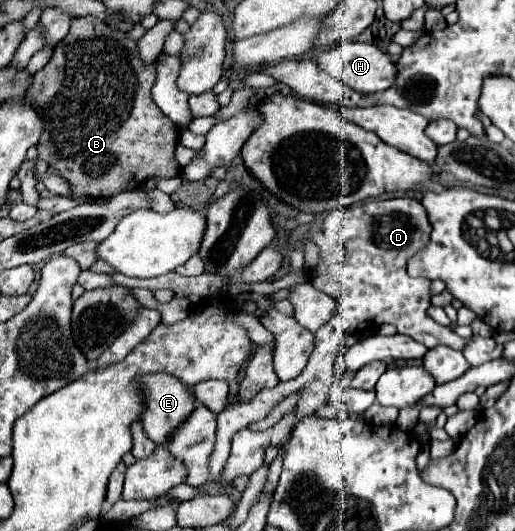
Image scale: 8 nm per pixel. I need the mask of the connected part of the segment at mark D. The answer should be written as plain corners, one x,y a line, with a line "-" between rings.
398,197
386,201
364,201
334,211
334,217
336,217
336,231
338,231
336,245
330,249
326,257
318,261
316,269
312,271
310,283
322,293
328,293
338,301
336,315
316,333
316,349
310,355
308,367
300,377
288,383
278,383
274,389
262,391
262,395
254,397
250,403
234,403
232,407
224,409
218,415
216,449
210,457
210,479
220,477
230,453
232,435
236,431
248,427
254,421
264,419
274,405
278,405
284,397
296,393
310,381
332,379
336,357
344,351
342,349
344,335
352,335
358,331
376,331
380,325
390,323
402,335
416,339
428,349
436,345
448,345
452,349
462,351
466,343
470,343
470,339
458,337
454,335
452,329
442,327
434,319
430,319
430,315
426,313
428,307
432,305
430,281
424,277
412,279
406,273
408,259
414,257
422,247
426,247
432,233
428,213
418,199

